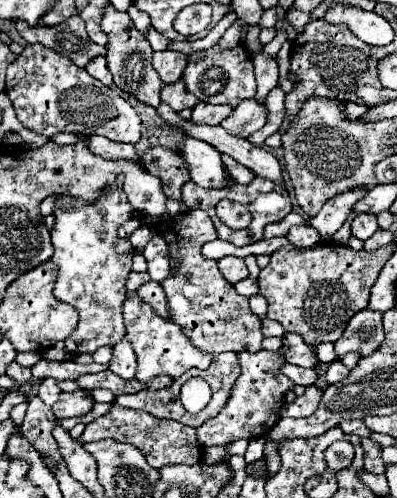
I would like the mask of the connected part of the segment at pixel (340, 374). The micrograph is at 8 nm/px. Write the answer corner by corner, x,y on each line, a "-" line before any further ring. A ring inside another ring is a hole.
336,360
336,362
332,362
332,364
328,366
326,380
328,380
328,384
336,384
336,382
344,380
348,374
350,374
350,370
348,370
340,360

